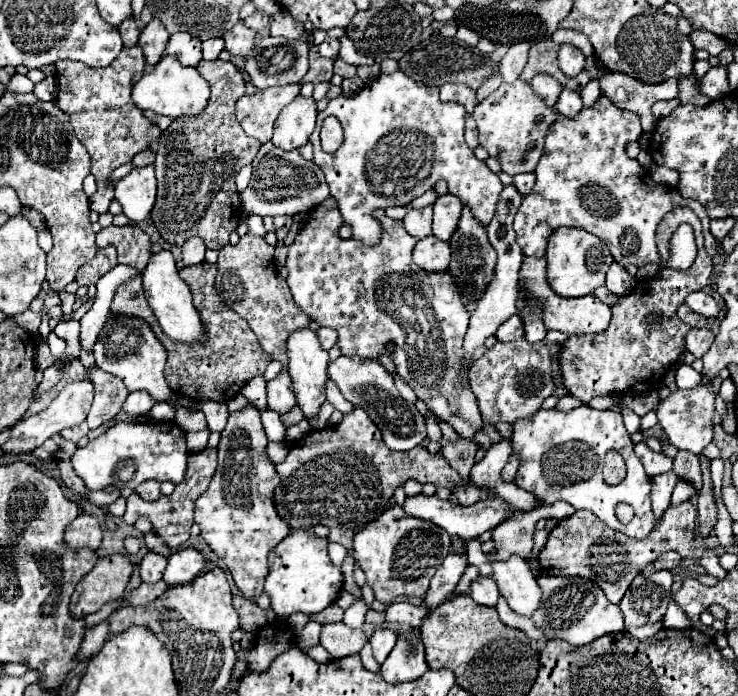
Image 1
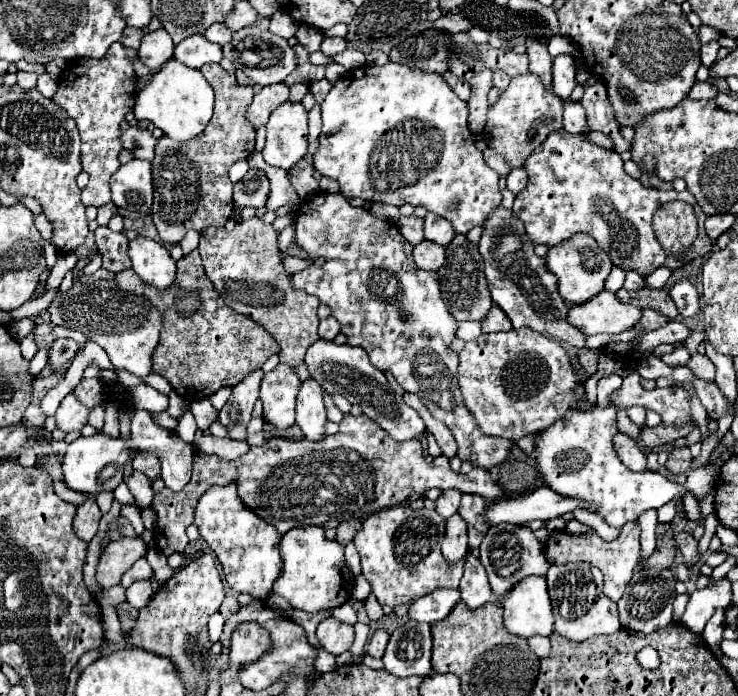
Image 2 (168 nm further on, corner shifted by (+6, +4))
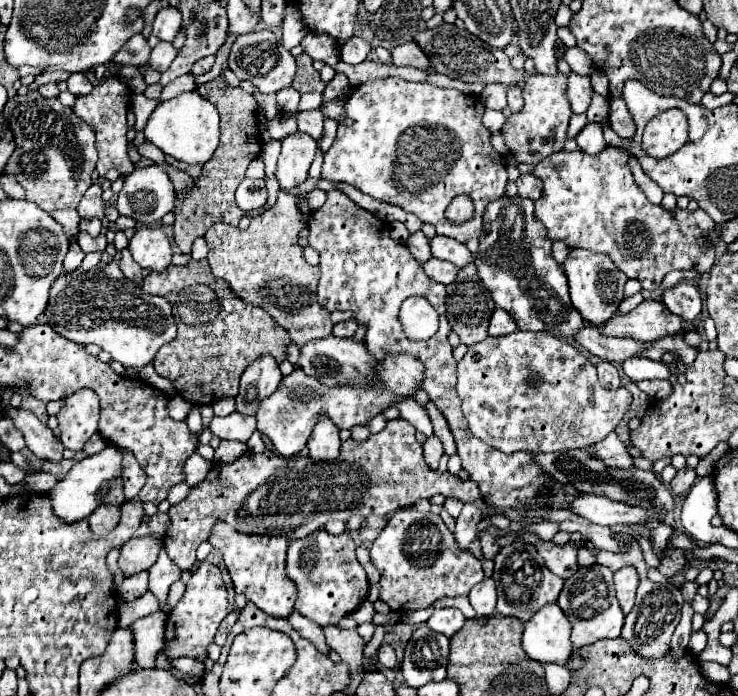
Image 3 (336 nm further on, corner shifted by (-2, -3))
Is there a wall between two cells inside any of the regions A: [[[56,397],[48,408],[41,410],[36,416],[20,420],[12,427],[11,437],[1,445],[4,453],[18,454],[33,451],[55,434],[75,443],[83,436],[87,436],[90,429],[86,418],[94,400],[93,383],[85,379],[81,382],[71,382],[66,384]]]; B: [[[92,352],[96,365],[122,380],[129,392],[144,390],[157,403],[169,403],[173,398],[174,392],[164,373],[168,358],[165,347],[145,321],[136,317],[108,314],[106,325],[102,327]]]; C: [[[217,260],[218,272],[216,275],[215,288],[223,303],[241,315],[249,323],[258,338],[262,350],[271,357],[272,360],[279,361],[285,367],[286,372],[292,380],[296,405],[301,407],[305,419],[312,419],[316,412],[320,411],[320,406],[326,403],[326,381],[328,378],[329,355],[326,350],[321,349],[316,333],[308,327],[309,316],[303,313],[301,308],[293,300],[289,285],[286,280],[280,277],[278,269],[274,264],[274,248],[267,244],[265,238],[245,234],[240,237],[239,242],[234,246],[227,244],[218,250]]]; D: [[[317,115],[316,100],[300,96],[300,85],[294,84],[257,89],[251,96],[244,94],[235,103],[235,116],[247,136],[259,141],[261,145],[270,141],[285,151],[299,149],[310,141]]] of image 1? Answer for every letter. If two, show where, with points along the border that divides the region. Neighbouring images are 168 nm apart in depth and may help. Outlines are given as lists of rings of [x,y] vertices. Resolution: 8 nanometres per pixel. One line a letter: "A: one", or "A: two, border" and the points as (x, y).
A: two, border (85, 421), (65, 427), (60, 434)
B: one
C: two, border (308, 327), (298, 328), (287, 337), (285, 341), (287, 357), (285, 368)
D: two, border (299, 95), (280, 110), (273, 123), (270, 140)

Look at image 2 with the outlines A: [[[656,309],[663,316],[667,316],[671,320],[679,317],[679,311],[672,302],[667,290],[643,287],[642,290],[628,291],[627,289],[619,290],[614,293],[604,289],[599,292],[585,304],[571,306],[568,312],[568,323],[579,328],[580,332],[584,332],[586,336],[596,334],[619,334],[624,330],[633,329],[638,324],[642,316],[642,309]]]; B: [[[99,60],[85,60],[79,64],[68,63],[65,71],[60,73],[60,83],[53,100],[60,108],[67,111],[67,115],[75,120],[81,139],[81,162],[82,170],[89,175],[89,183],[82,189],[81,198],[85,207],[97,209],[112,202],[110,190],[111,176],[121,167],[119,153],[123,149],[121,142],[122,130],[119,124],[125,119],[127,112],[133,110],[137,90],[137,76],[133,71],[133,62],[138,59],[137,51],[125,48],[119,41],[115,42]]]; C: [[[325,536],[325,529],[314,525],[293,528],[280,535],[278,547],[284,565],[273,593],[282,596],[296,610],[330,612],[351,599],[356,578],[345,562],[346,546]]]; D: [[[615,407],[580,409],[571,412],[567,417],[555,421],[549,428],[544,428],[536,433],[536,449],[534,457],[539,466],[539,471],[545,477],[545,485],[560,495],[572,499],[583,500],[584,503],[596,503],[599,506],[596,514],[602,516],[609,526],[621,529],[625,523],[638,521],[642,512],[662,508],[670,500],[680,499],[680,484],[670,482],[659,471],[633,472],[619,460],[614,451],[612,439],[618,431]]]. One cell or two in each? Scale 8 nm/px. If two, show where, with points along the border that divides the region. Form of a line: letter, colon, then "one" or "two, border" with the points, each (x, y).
A: two, border (616, 293), (623, 301), (642, 308)
B: one
C: one
D: one

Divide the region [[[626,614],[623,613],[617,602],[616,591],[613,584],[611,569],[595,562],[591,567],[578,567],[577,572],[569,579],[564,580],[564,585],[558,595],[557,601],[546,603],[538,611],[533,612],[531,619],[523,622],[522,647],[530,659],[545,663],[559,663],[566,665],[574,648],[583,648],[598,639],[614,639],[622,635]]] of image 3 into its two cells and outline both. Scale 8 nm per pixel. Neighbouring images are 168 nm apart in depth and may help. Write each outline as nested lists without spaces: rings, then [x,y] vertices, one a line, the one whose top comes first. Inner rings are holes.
[[[595,562],[591,567],[578,567],[573,576],[564,580],[556,603],[572,627],[570,641],[573,648],[583,648],[598,639],[614,639],[622,635],[626,614],[617,602],[613,572],[603,565]]]
[[[556,602],[546,603],[538,611],[533,612],[531,619],[523,622],[522,647],[530,659],[545,663],[566,665],[572,655],[573,646],[570,641],[572,627],[566,615]]]

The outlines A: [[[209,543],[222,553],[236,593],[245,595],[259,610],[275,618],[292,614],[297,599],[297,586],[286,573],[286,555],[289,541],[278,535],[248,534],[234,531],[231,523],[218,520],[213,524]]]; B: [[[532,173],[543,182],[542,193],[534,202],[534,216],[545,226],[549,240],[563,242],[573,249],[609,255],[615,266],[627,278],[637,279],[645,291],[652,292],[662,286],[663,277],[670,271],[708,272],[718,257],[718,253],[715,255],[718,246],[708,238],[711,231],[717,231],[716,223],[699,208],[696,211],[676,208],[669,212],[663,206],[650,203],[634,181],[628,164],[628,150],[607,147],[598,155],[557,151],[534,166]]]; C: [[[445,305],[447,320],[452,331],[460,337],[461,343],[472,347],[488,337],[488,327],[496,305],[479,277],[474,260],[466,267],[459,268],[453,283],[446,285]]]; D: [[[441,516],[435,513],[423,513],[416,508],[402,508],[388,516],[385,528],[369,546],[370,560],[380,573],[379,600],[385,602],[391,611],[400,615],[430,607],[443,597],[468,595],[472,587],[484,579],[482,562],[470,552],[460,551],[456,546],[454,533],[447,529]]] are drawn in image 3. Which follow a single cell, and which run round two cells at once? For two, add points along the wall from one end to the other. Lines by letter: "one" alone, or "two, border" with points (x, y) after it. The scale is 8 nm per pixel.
A: one
B: one
C: one
D: one

